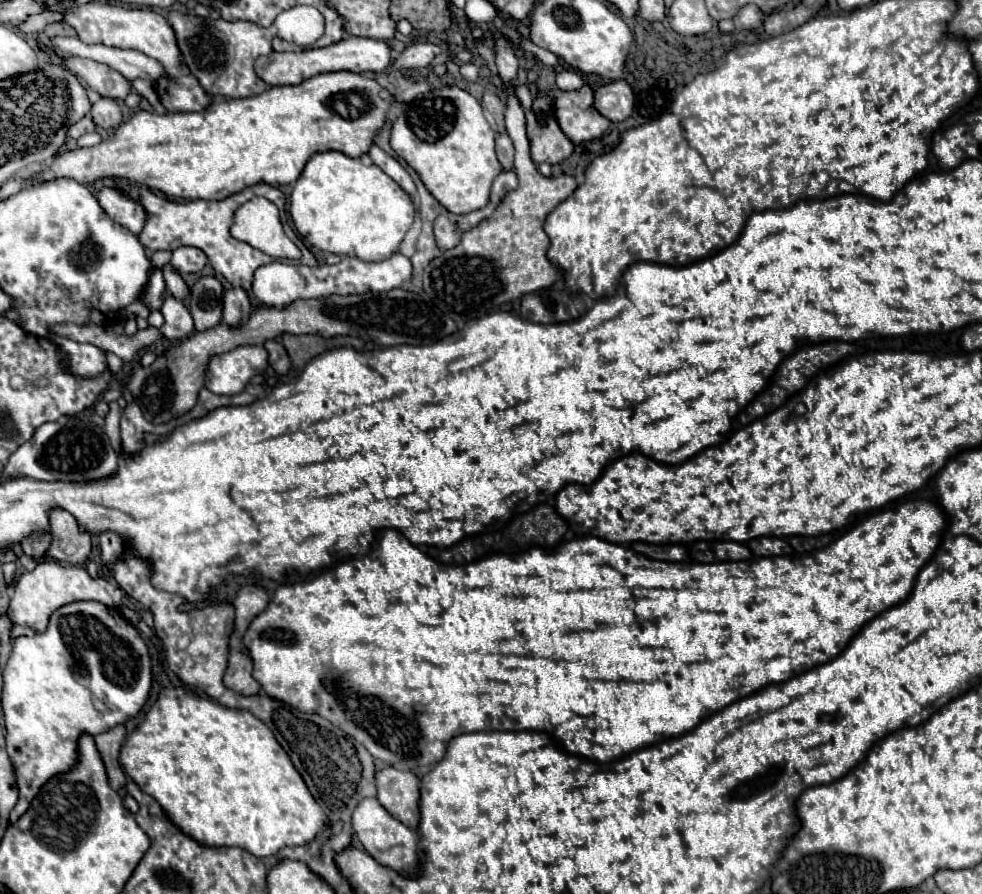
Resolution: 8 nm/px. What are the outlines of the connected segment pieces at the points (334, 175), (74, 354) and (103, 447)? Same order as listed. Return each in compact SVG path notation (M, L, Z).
M324 151L310 157L300 179L296 181L290 195L290 215L298 233L316 249L362 261L382 261L398 251L398 245L414 223L416 209L412 199L380 167L364 165L360 159L352 159L340 151Z
M48 335L48 339L54 339L54 343L58 343L66 355L70 355L70 371L78 371L78 375L98 375L98 371L106 369L106 355L102 349L60 335Z
M64 417L68 421L44 423L38 427L30 443L18 447L2 469L2 477L30 477L38 481L66 481L66 483L90 483L114 477L118 471L118 453L112 449L108 435L102 427L78 419Z

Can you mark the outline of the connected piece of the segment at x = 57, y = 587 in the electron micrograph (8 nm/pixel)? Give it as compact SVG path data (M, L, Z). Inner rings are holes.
M42 561L36 565L34 571L26 571L16 579L12 601L8 607L8 617L12 619L12 623L28 625L34 631L44 631L50 615L62 605L74 601L100 601L108 607L118 607L122 603L122 589L102 575L98 575L96 579L90 577L82 565L62 567L56 561Z

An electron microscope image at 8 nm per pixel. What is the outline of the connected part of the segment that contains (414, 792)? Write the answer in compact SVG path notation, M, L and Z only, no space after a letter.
M392 765L376 771L376 799L398 821L416 829L418 825L418 777Z

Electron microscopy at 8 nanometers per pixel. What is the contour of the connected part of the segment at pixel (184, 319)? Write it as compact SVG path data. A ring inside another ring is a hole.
M166 297L160 311L164 315L164 325L160 327L160 333L168 341L184 341L188 335L194 333L194 319L182 301Z

